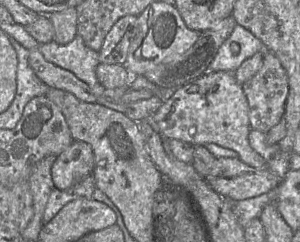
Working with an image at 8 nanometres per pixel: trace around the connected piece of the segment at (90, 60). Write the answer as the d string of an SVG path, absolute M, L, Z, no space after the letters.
M79 34L66 45L51 41L40 45L39 50L47 61L72 72L85 82L97 97L98 103L126 113L126 107L114 104L104 97L105 88L100 84L96 75L96 69L100 64L99 52L89 48Z

